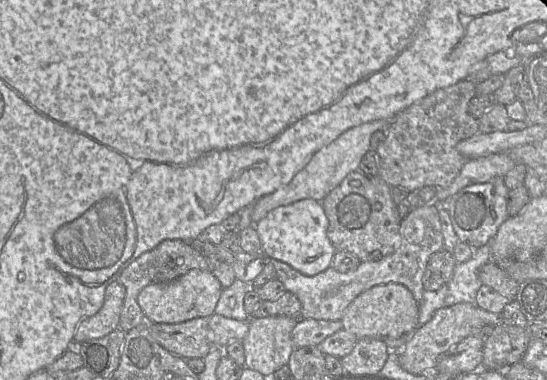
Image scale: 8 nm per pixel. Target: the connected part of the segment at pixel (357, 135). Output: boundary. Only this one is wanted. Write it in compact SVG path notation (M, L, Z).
M373 120L350 128L330 144L317 151L307 165L288 184L255 202L251 215L253 225L277 207L303 199L314 199L321 202L350 172L359 168L363 156L370 150L372 134L381 129L388 129L391 121Z

